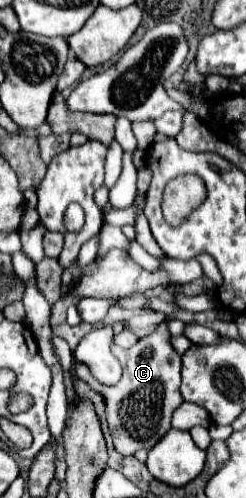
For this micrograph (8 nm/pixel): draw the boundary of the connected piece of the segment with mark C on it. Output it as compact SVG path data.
M162 321L154 333L140 337L132 349L120 349L118 345L112 345L112 355L122 365L122 377L116 385L104 385L96 381L86 363L76 367L76 375L104 395L108 425L116 449L122 455L134 455L138 449L152 449L170 431L172 413L184 403L184 399L180 397L182 355L178 355L172 347L168 321Z

